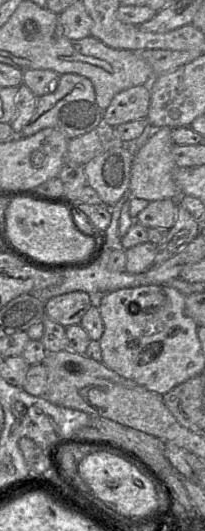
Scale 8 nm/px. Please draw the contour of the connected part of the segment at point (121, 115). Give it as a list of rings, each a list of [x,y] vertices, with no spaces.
[[[137,85],[117,93],[103,112],[103,122],[116,127],[120,124],[146,119],[150,104],[149,85]]]

